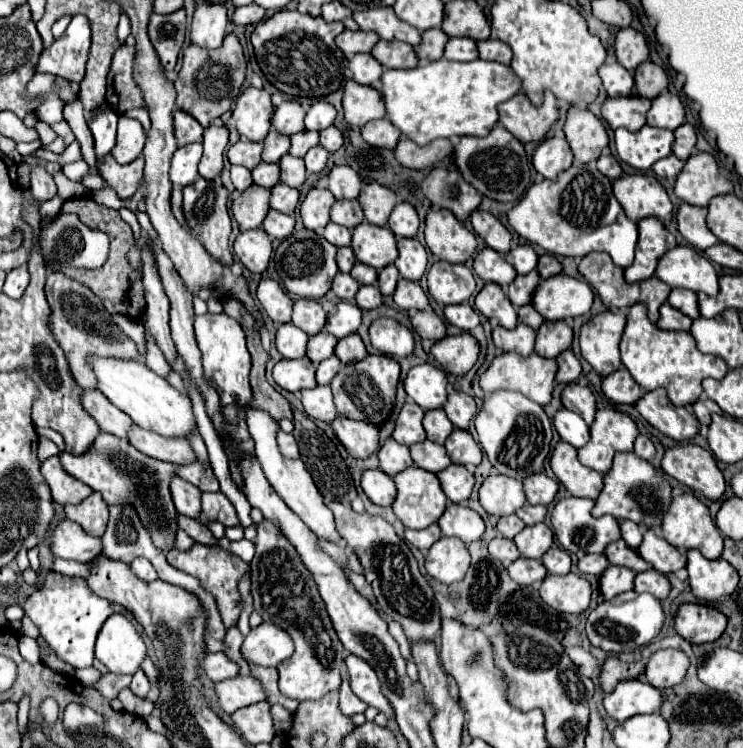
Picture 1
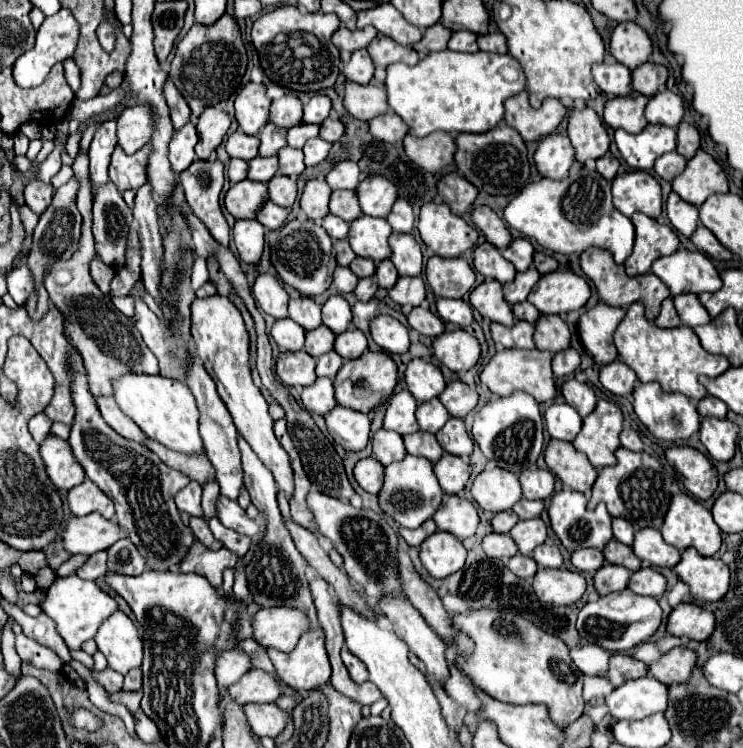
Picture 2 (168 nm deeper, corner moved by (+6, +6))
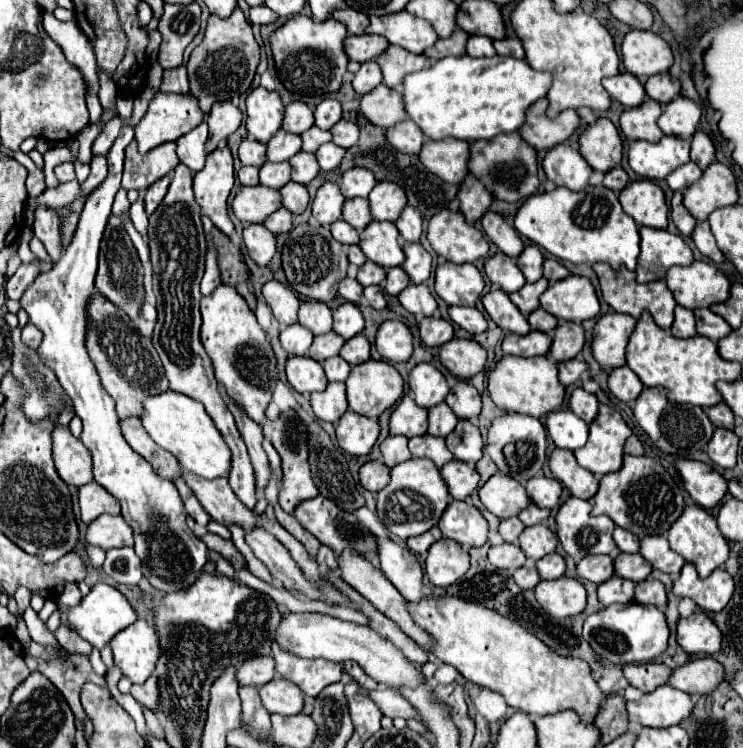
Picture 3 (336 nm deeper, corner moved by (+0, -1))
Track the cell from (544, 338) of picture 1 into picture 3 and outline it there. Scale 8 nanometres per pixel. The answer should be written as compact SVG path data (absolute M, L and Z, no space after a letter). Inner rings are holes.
M561 321L557 325L557 329L553 331L553 345L549 355L555 361L567 361L573 359L585 343L585 331L579 323L571 323L571 321Z

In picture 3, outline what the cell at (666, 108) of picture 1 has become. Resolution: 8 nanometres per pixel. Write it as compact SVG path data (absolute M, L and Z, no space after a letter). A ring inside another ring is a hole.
M679 95L669 105L665 105L659 117L659 127L663 129L665 135L673 135L673 137L691 141L693 133L697 131L699 119L701 119L699 105Z

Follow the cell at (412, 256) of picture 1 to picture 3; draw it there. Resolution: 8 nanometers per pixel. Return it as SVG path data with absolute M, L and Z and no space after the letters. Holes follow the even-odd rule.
M403 243L403 251L405 263L401 267L411 277L411 283L425 283L431 273L431 255L419 243Z

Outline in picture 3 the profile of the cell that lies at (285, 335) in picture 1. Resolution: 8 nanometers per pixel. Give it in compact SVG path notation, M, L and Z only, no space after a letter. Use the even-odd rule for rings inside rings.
M293 323L281 331L281 345L289 355L305 357L311 347L311 341L313 341L311 331L307 331L307 327L303 327L299 323Z

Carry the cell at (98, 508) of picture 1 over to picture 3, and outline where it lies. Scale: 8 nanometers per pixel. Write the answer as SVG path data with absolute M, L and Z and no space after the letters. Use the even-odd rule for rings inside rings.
M95 481L79 487L79 503L81 503L81 519L85 523L91 523L103 513L119 515L121 511L119 501L105 487L99 487L99 483Z

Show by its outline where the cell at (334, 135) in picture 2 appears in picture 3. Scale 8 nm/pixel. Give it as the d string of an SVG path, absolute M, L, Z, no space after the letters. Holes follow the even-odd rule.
M337 121L333 127L331 127L331 135L333 135L333 141L339 145L339 147L353 147L357 141L359 141L359 127L353 123L353 121Z

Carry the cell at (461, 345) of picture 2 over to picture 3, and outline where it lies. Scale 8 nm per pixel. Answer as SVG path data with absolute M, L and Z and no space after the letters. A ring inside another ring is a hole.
M451 339L439 347L439 359L459 379L471 379L483 371L487 353L475 339Z

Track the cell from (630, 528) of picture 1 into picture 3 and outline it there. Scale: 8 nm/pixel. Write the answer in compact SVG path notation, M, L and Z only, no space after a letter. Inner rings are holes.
M615 527L613 541L615 541L617 549L623 551L623 553L639 553L639 539L631 531L625 531L621 527Z

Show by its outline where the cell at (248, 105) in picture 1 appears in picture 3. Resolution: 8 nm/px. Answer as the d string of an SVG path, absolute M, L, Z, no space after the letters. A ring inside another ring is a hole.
M257 87L246 98L247 133L267 143L283 123L283 103L277 91Z

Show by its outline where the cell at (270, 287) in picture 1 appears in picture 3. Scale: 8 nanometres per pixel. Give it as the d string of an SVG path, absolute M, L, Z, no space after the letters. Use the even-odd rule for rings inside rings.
M267 281L263 285L263 297L273 309L275 319L279 321L281 327L297 323L297 309L299 309L299 299L297 295L283 283L279 281Z

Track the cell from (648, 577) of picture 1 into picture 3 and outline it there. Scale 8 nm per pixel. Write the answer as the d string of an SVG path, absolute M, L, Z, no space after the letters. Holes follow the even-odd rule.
M649 577L647 581L641 581L635 585L635 601L641 605L655 605L657 609L665 611L667 607L667 593L661 581Z

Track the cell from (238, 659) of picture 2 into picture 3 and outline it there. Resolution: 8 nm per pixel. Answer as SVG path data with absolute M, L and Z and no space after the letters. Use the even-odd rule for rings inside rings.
M255 657L239 667L239 685L261 687L275 677L273 657Z

